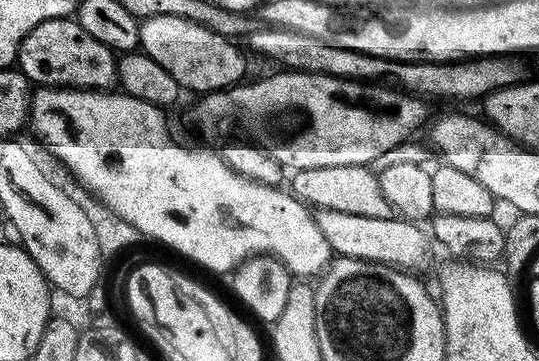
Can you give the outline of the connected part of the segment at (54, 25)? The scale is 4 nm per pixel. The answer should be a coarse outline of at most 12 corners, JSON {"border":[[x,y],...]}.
{"border":[[76,18],[34,26],[18,68],[33,85],[108,90],[113,50]]}

